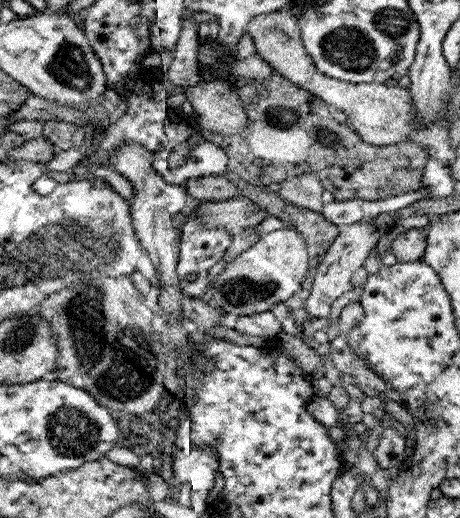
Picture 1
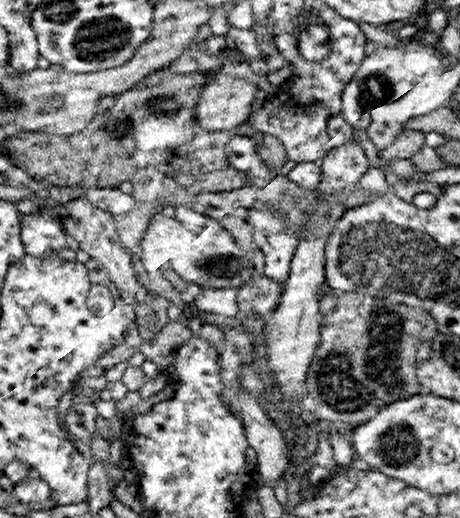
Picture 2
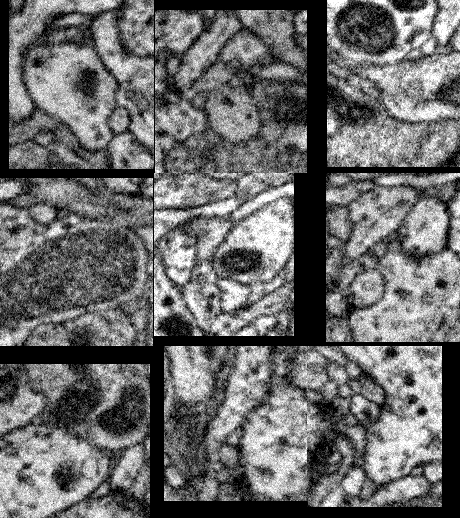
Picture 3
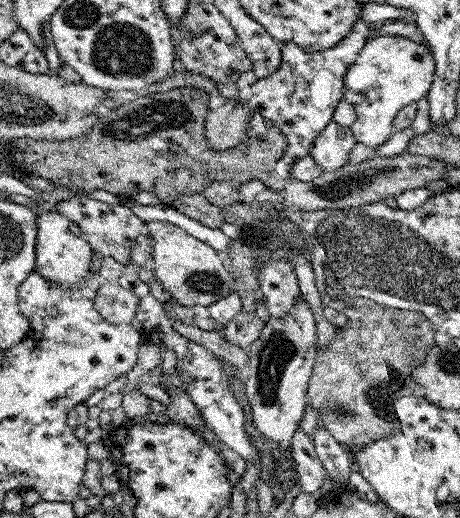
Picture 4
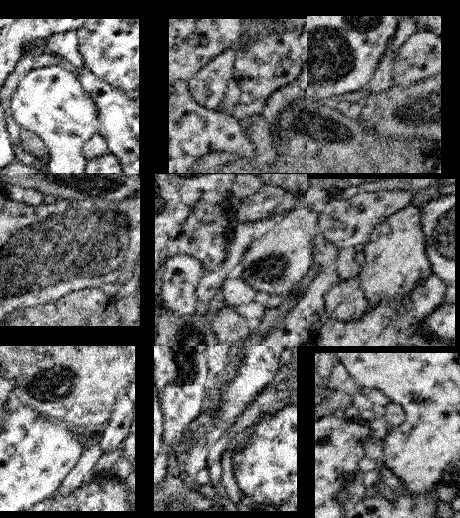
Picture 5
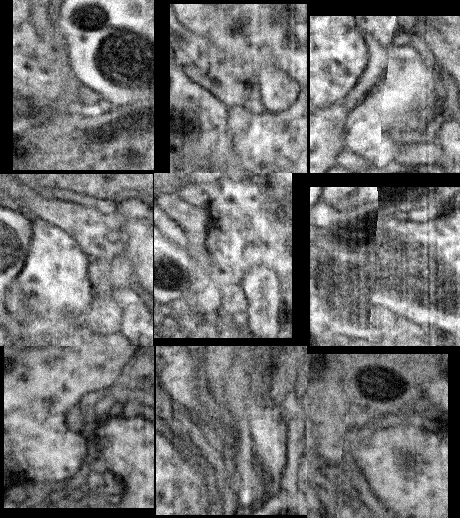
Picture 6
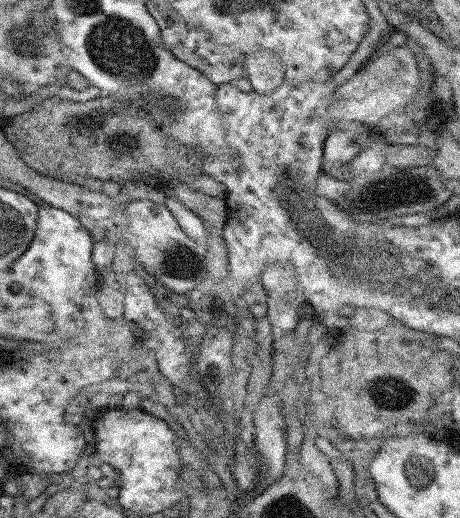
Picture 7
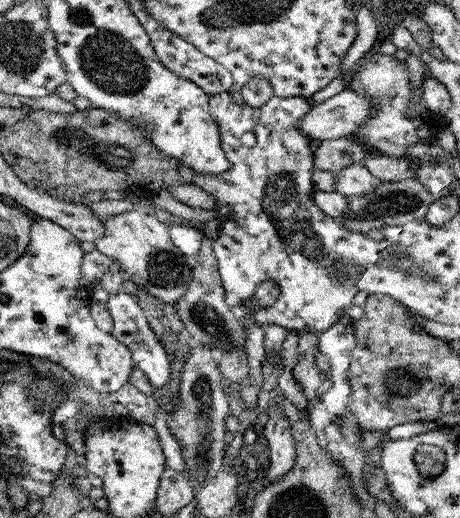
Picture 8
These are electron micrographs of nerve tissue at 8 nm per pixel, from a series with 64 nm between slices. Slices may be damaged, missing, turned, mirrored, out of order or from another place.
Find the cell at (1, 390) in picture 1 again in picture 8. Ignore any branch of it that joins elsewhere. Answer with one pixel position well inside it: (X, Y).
(452, 480)

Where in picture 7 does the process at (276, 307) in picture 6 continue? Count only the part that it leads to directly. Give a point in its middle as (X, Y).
(279, 280)

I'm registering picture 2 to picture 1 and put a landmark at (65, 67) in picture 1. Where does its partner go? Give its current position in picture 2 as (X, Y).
(382, 90)

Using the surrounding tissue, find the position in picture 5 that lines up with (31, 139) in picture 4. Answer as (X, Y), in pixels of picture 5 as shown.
(415, 142)

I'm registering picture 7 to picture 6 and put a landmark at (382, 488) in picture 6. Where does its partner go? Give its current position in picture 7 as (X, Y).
(392, 497)

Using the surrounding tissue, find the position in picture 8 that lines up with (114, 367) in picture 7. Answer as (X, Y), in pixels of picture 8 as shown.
(104, 378)

